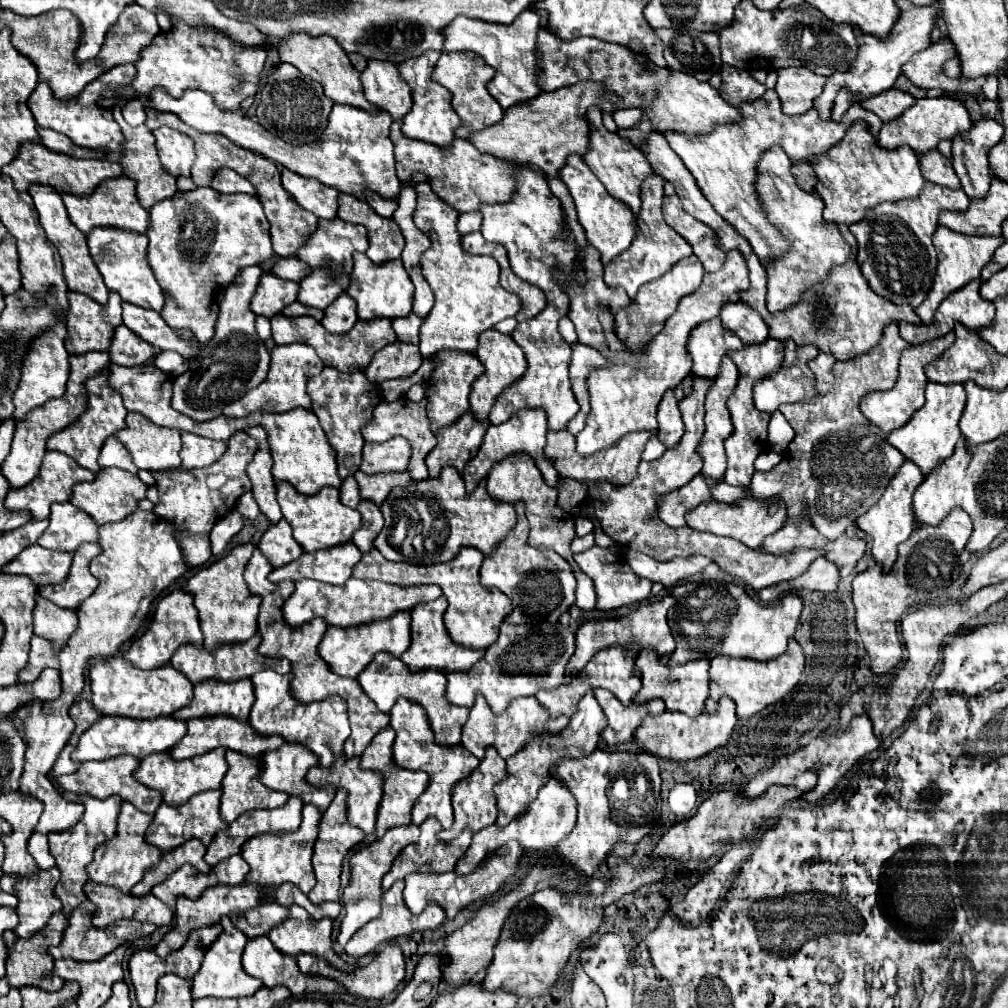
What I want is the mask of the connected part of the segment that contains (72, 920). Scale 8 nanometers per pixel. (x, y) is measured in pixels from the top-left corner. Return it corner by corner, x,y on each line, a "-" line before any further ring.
86,900
79,907
73,910
69,916
69,928
65,930
63,934
63,940
57,948
49,948
49,954
57,960
57,958
71,958
71,960
79,960
79,962
93,962
93,960
99,960
103,958
105,954
113,952
115,948
119,948
125,938
127,942
139,938
139,936
147,936
151,932
155,932
155,924
141,924
141,922
125,922
123,926
107,926
107,928
95,928
91,924
91,918
96,907
91,901

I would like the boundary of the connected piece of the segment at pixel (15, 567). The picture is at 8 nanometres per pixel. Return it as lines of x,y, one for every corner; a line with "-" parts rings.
39,544
27,546
7,568
3,568
5,574
25,574
31,576
31,580
41,584
53,584
67,578
69,568
73,562
73,554
69,552
53,552
47,548
41,548

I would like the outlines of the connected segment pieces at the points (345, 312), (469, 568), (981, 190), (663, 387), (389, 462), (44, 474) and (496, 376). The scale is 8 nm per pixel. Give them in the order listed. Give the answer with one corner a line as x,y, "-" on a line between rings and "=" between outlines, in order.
341,294
331,306
325,308
325,316
323,316
321,324
331,334
349,332
357,322
355,308
357,308
355,300
351,296
347,296
347,294
=
375,548
359,560
359,564
353,568
353,578
361,580
381,580
397,586
415,586
415,584
437,584
441,586
449,606
445,614
445,626
451,634
451,638
467,648
487,648
495,642
499,636
499,626
513,610
507,596
501,592
483,588
479,584
479,568
483,562
483,554
477,548
461,548
459,554
443,564
431,564
431,566
415,566
407,562
389,562
385,560
=
981,118
977,122
973,122
973,126
967,132
963,132
963,136
955,136
955,140
951,140
953,170
959,176
961,186
969,198
983,198
987,194
989,184
991,184
991,168
989,168
987,154
1001,140
1001,136
1003,136
1003,126
997,120
=
731,250
725,256
723,268
715,274
705,274
701,286
683,296
677,310
671,318
665,320
663,330
653,336
641,354
631,354
629,348
621,338
617,338
613,328
613,316
607,308
601,310
601,324
607,336
609,356
607,366
593,368
587,376
587,390
589,390
589,402
591,412
587,416
585,428
577,434
577,452
581,454
593,454
603,448
613,446
621,436
637,430
657,430
657,406
667,390
673,390
679,386
679,382
691,372
693,360
687,350
687,338
691,328
697,324
717,318
723,304
727,302
739,302
739,292
749,288
749,276
745,258
=
391,438
387,442
375,444
365,442
361,472
405,472
411,458
411,446
405,438
=
47,450
45,452
45,458
43,458
43,464
41,464
41,470
39,474
23,488
11,488
7,498
5,498
5,508
7,510
29,510
33,520
45,520
49,518
49,506
53,502
67,502
69,496
71,496
71,488
73,484
77,482
91,482
95,478
95,474
91,470
85,470
83,466
79,466
75,460
67,458
67,454
63,452
55,452
55,450
=
489,328
487,332
479,334
479,346
475,350
475,356
481,360
481,364
485,366
485,372
473,382
471,386
471,394
469,394
469,404
471,404
471,412
475,414
477,420
485,420
489,416
489,410
495,404
495,398
507,388
511,386
515,380
519,380
525,370
527,370
527,360
523,350
515,344
515,340
507,334
501,334
495,328

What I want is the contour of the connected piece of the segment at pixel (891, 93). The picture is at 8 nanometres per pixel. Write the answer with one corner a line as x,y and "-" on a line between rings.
895,88
887,90
887,92
881,92
881,94
861,102
863,108
867,108
869,112
875,112
883,122
895,120
903,110
907,110
913,104
915,104
915,98
911,94
895,90

